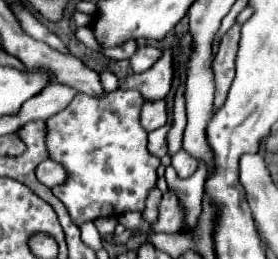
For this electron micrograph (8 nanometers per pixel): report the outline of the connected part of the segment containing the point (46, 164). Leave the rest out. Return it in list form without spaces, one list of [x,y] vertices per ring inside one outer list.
[[[47,159],[43,163],[39,163],[39,169],[37,169],[37,177],[43,185],[47,185],[49,189],[57,187],[57,185],[63,185],[67,181],[67,171],[63,165],[59,165],[57,161],[53,159]]]

